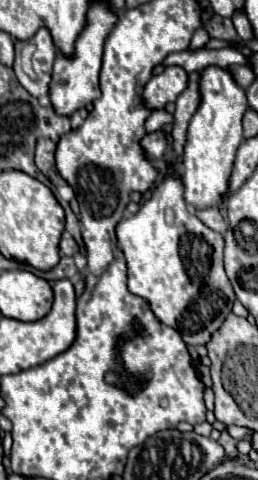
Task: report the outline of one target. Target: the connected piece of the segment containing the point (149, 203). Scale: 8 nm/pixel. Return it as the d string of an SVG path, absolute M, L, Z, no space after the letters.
M189 72L189 84L175 102L177 108L171 130L173 144L169 146L169 152L177 158L171 162L173 172L163 176L137 214L123 218L117 224L119 248L127 258L129 290L141 298L147 298L155 316L163 324L175 328L189 346L205 346L221 328L235 302L233 286L223 268L223 236L207 228L193 212L189 212L183 200L179 168L183 160L183 146L187 142L189 120L201 102L197 78L201 78L199 72Z

